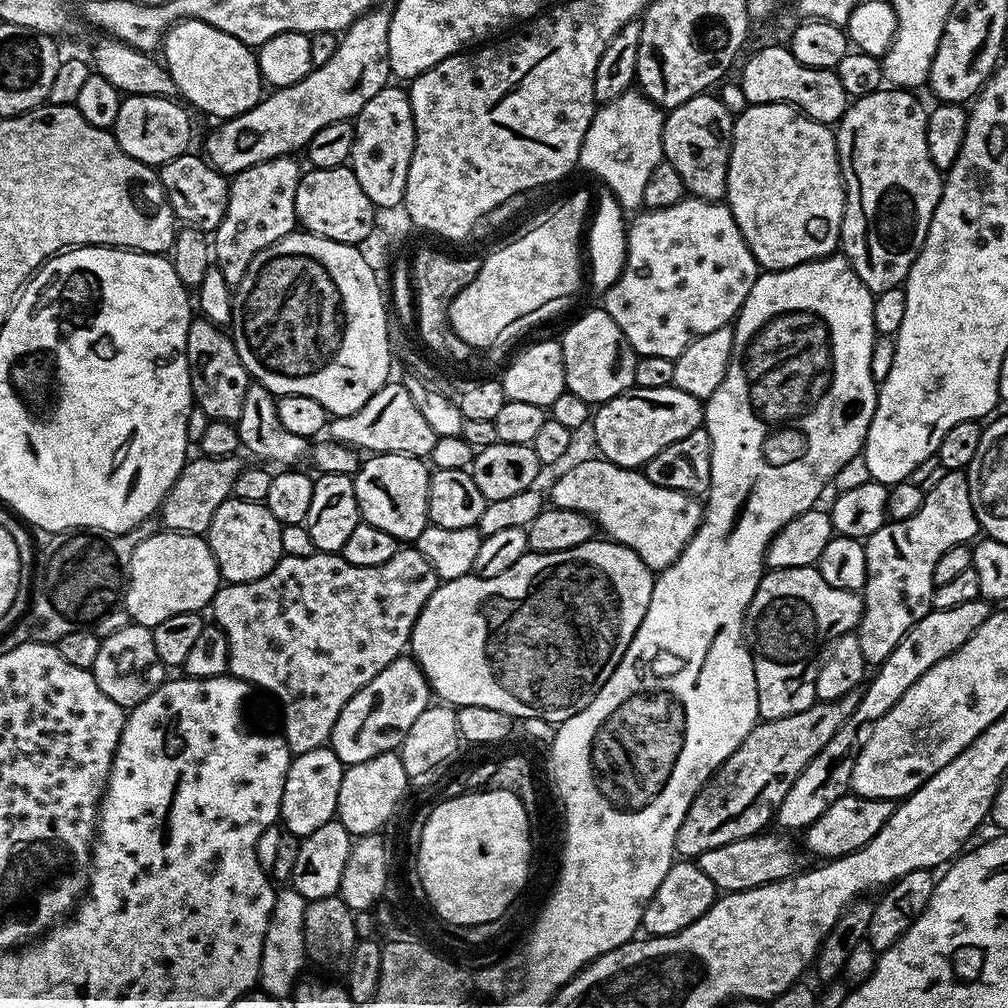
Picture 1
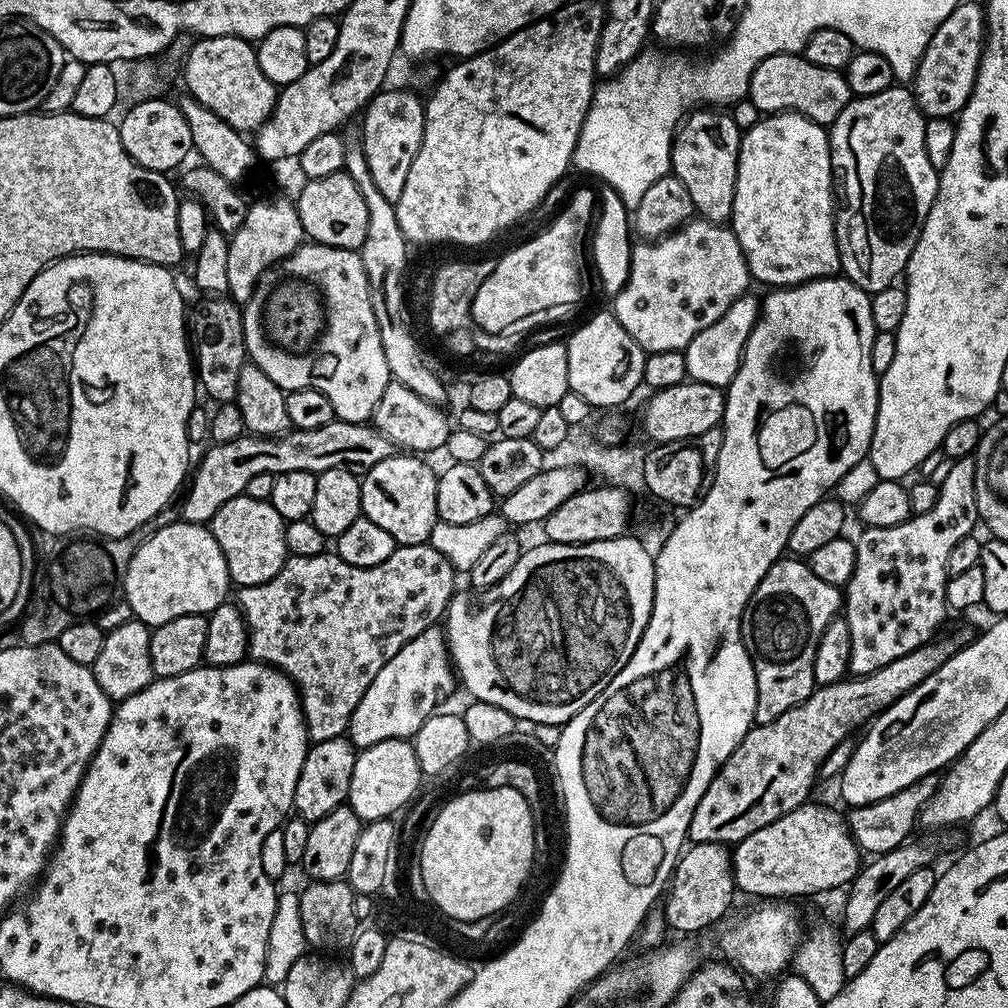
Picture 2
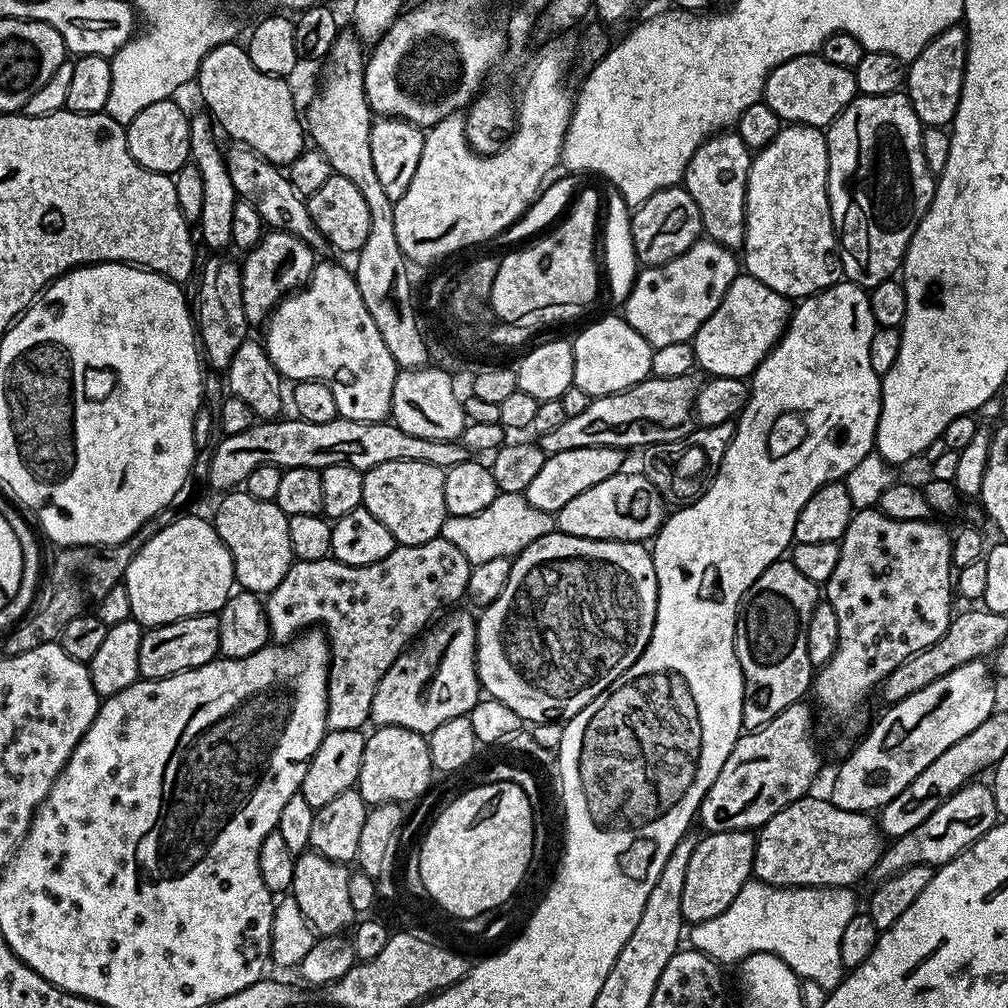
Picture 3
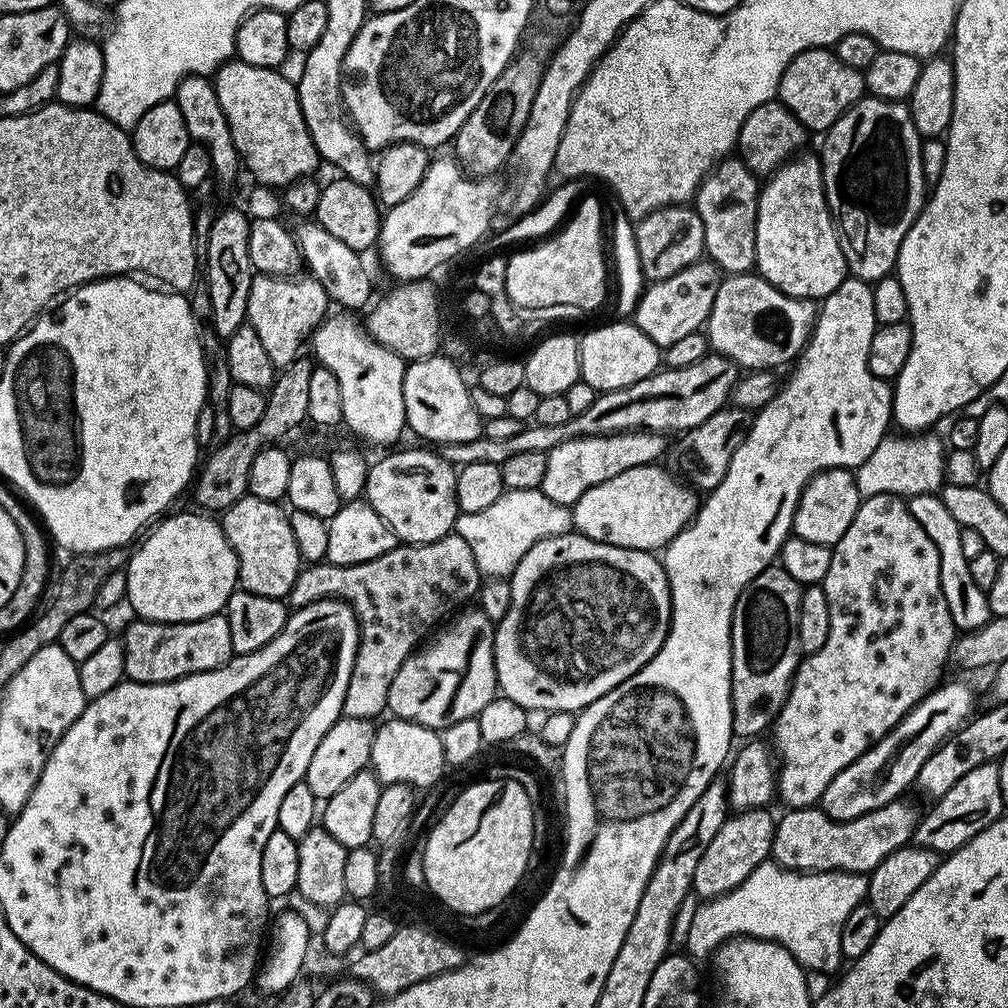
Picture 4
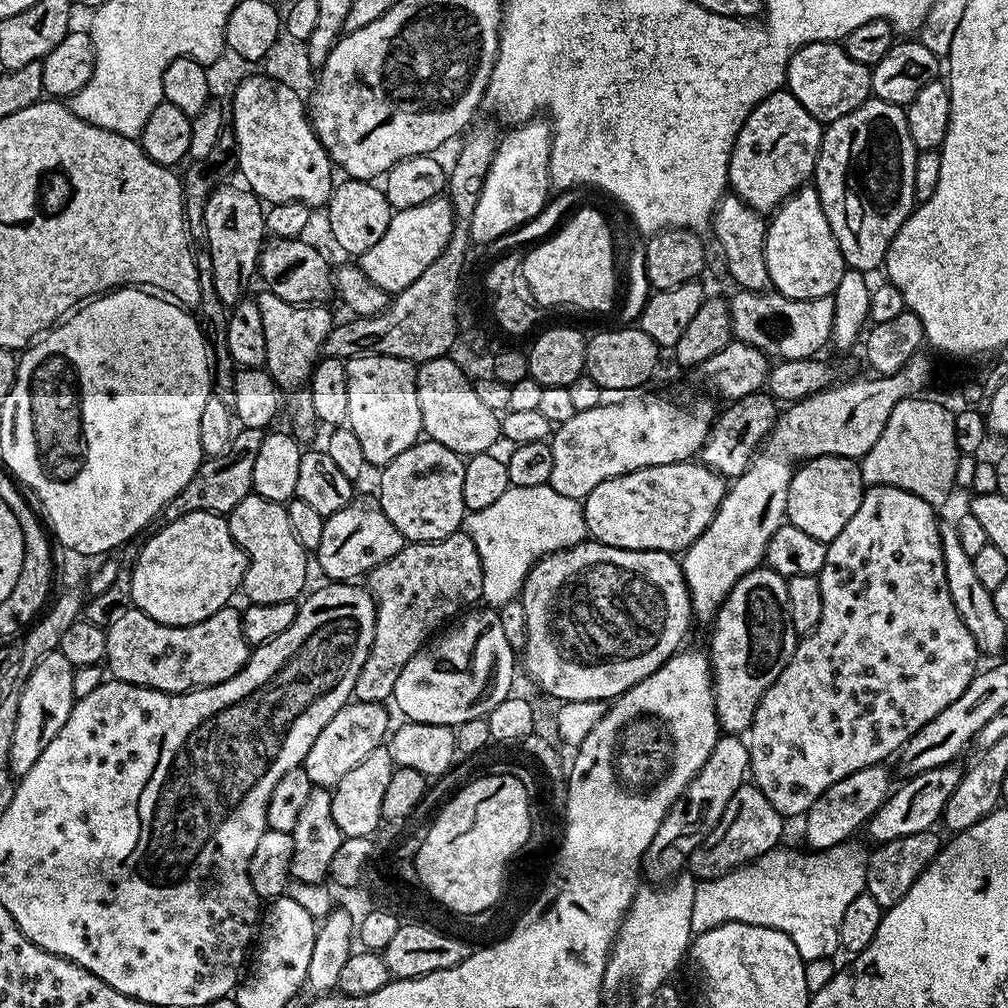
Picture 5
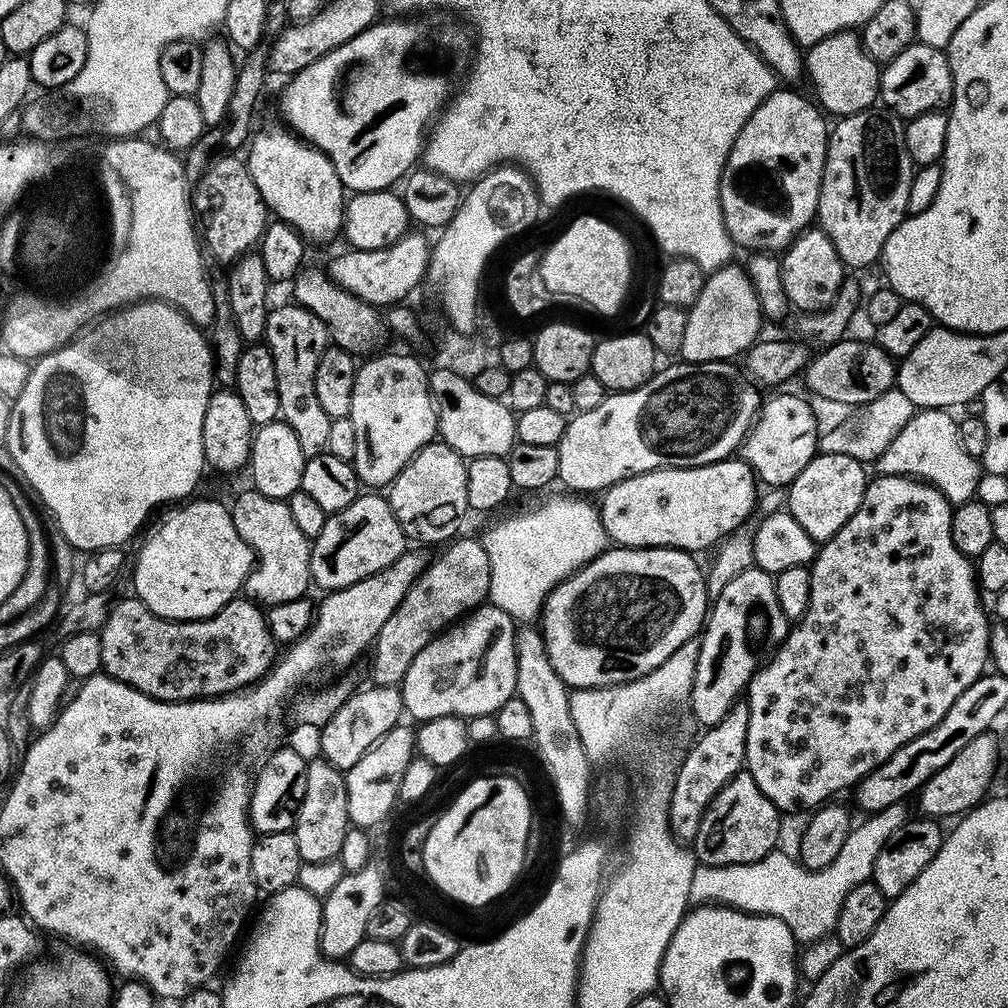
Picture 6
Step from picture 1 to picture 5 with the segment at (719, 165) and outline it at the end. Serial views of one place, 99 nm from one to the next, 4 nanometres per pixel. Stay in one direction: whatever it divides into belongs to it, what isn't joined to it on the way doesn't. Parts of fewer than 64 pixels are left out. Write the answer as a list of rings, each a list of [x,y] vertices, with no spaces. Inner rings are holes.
[[[726,194],[720,199],[716,213],[712,216],[710,232],[716,235],[716,244],[724,255],[724,264],[728,267],[728,276],[737,285],[737,289],[746,292],[767,292],[772,288],[770,270],[766,270],[766,220],[761,213],[748,208],[746,202],[735,194]]]

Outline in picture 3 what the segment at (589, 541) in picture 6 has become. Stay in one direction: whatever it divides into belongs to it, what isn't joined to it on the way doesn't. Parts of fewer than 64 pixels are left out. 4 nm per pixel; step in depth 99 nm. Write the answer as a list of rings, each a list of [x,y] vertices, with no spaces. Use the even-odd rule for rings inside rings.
[[[500,492],[486,510],[478,510],[478,514],[469,516],[449,516],[445,520],[440,536],[454,542],[462,554],[466,554],[469,562],[481,564],[490,562],[490,558],[515,558],[521,550],[530,546],[538,538],[553,531],[554,516],[551,512],[534,510],[523,494],[518,492]]]

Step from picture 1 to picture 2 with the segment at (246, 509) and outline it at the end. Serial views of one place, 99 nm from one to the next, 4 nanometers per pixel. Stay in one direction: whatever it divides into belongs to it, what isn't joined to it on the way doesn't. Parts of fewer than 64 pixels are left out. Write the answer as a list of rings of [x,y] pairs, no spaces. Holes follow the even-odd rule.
[[[249,496],[230,498],[214,514],[210,527],[222,554],[226,558],[228,578],[233,585],[249,588],[270,582],[278,570],[282,570],[289,555],[284,537],[286,521],[274,510],[271,500],[259,500]]]

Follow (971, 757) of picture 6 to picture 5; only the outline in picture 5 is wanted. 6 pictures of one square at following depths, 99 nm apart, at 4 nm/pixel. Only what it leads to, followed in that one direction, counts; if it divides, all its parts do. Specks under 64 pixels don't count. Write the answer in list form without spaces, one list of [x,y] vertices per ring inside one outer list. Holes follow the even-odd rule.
[[[959,763],[943,764],[934,770],[920,772],[917,776],[907,777],[904,785],[897,787],[884,801],[866,825],[866,833],[877,845],[890,842],[894,838],[906,838],[906,834],[918,834],[935,829],[941,823],[944,807],[950,802],[951,795],[959,786],[962,768]]]

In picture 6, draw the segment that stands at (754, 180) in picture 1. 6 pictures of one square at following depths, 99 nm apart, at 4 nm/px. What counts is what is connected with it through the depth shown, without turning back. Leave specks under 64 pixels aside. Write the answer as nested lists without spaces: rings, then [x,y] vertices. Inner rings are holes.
[[[812,226],[801,232],[793,244],[788,245],[780,260],[780,273],[789,305],[793,309],[801,308],[801,313],[807,314],[821,312],[834,303],[846,278],[846,266],[840,261],[839,254],[834,250],[834,242],[830,242],[823,228]]]

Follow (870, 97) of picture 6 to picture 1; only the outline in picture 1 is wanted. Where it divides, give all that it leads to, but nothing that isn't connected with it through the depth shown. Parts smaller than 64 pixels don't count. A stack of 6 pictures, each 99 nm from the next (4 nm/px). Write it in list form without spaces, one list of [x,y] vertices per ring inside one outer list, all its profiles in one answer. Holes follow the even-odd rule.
[[[783,43],[758,49],[745,62],[744,69],[738,76],[738,83],[749,104],[791,104],[810,119],[829,126],[842,119],[850,103],[846,90],[842,90],[842,82],[838,82],[835,70],[802,66],[802,62],[798,62],[798,58],[794,58],[792,51]]]

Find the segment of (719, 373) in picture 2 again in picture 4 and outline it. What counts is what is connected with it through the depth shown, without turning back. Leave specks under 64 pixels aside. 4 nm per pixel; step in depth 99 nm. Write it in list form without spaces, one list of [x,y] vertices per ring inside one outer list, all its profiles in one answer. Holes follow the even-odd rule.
[[[743,272],[737,276],[725,275],[721,279],[720,285],[718,286],[718,294],[714,294],[714,306],[710,310],[708,315],[708,322],[706,325],[706,335],[711,348],[711,351],[717,356],[725,356],[730,358],[736,365],[744,370],[776,370],[779,369],[779,364],[795,361],[796,357],[803,352],[804,347],[808,345],[808,340],[812,336],[812,328],[816,325],[816,318],[818,315],[818,308],[815,303],[811,300],[796,300],[792,296],[788,296],[785,292],[780,292],[770,282],[766,282],[758,274],[752,272]]]

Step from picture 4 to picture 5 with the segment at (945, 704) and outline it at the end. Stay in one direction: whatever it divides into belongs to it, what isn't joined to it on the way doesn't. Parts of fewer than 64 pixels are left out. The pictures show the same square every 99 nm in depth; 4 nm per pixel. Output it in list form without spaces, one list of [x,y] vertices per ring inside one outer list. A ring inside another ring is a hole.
[[[875,764],[869,768],[858,770],[850,774],[850,778],[842,778],[842,782],[834,782],[826,794],[810,806],[810,810],[803,817],[804,836],[808,839],[807,847],[812,850],[823,850],[833,848],[839,844],[851,841],[856,831],[863,829],[867,825],[868,819],[883,806],[893,791],[893,773],[887,772],[884,764]]]

